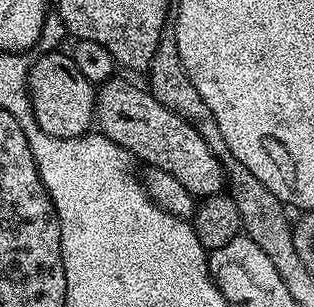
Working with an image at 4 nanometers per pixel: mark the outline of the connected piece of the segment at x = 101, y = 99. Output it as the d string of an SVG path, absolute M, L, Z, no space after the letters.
M112 78L98 85L95 94L95 124L105 138L117 142L120 150L128 152L144 165L173 174L189 194L196 198L220 195L225 188L223 164L219 157L205 146L205 138L189 126L173 110L165 110L146 87L138 88L127 80Z

